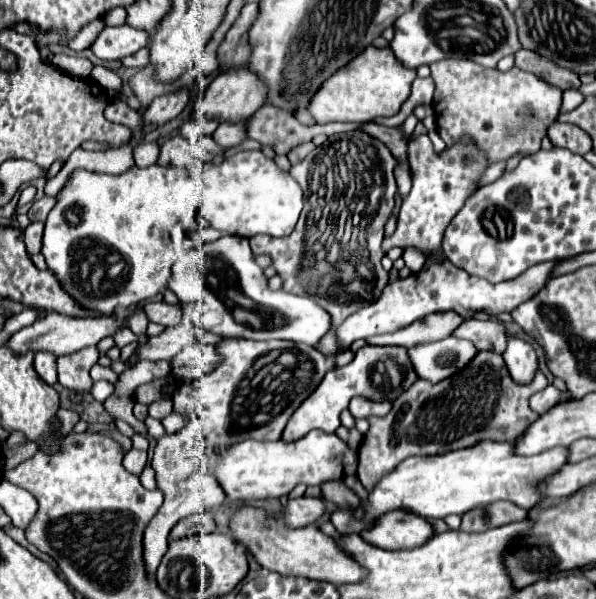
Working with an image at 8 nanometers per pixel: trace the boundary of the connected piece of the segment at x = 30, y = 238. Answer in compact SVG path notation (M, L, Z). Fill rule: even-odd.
M36 221L32 225L26 227L24 231L24 245L26 245L26 251L32 255L32 253L40 253L40 247L42 247L42 231L44 231L44 223Z

